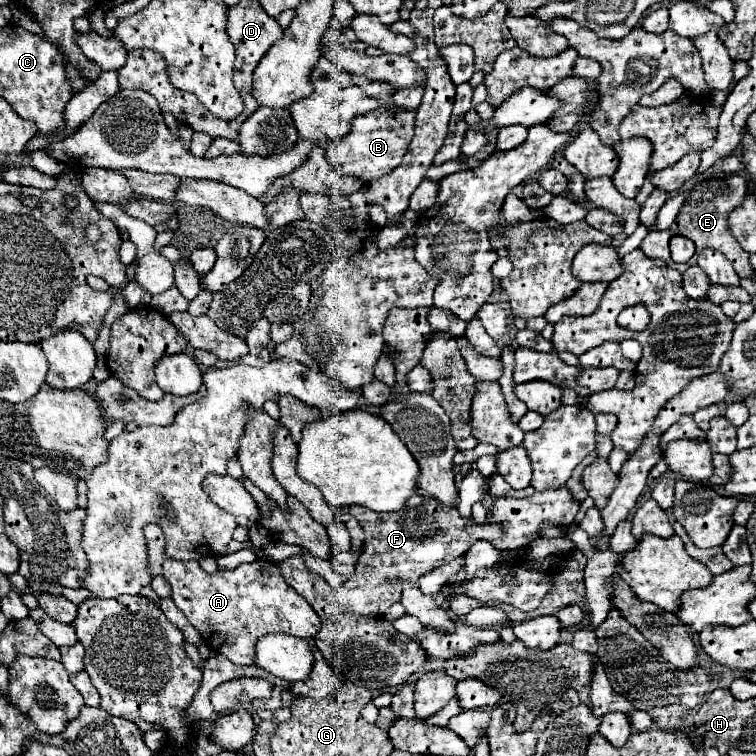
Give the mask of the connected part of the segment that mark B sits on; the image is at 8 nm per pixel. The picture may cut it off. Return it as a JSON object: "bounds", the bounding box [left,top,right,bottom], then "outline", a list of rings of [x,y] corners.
{"bounds":[325,77,416,183],"outline":[[[353,77],[353,83],[361,85],[367,95],[377,97],[389,109],[377,109],[355,117],[349,135],[335,141],[335,143],[329,143],[329,147],[325,149],[325,155],[341,175],[355,175],[355,177],[361,177],[365,183],[369,183],[371,179],[377,179],[377,177],[389,173],[391,169],[395,169],[401,163],[401,159],[407,153],[407,147],[414,136],[416,113],[395,107],[391,103],[391,95],[396,89],[386,83],[367,77]]]}

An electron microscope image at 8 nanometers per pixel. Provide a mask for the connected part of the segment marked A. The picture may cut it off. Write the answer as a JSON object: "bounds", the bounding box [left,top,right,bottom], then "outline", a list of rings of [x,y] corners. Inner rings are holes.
{"bounds":[143,523,319,665],"outline":[[[157,523],[145,525],[143,537],[147,541],[149,573],[169,581],[173,603],[185,613],[205,643],[233,663],[255,665],[255,645],[263,635],[287,633],[311,639],[317,633],[319,617],[315,611],[307,611],[307,601],[287,585],[277,563],[257,559],[231,571],[215,571],[209,575],[197,561],[173,561],[173,557],[165,553],[165,537]]]}

